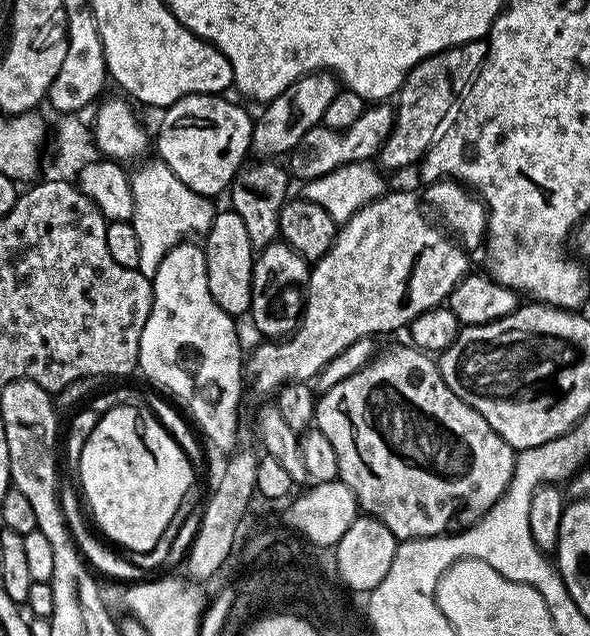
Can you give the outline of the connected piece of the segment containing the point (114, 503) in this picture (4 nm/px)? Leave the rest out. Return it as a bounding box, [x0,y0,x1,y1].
[75,405,195,550]

